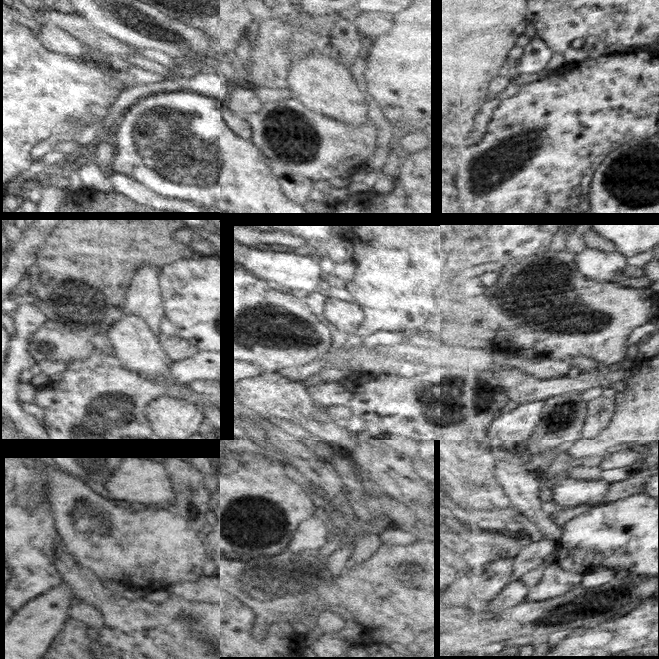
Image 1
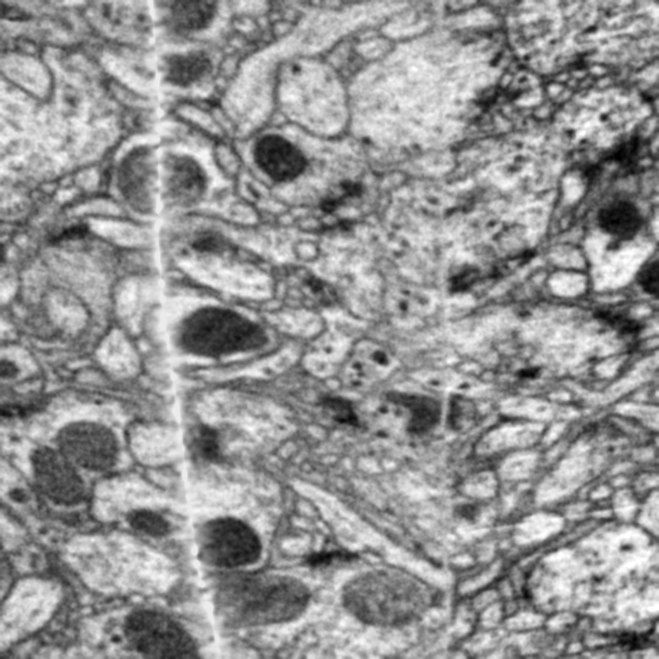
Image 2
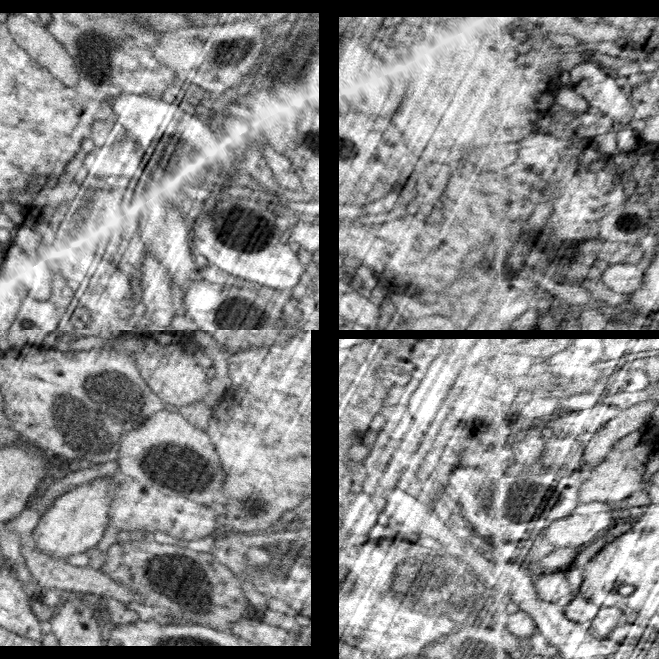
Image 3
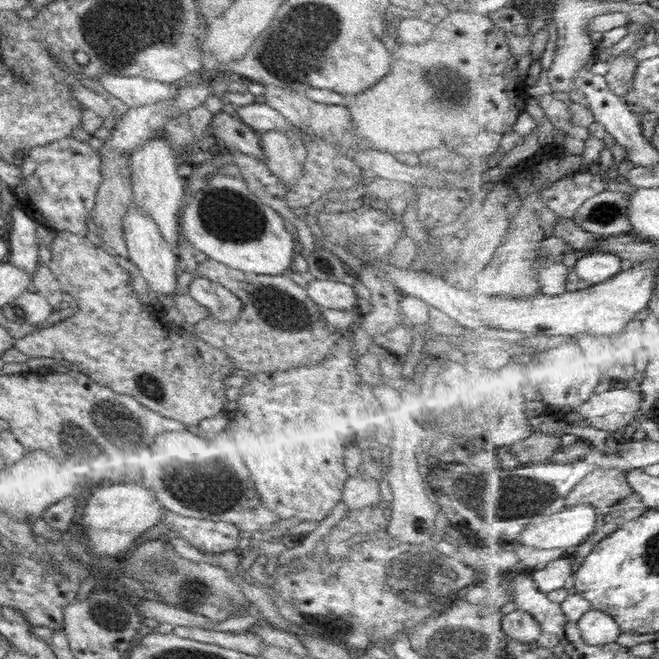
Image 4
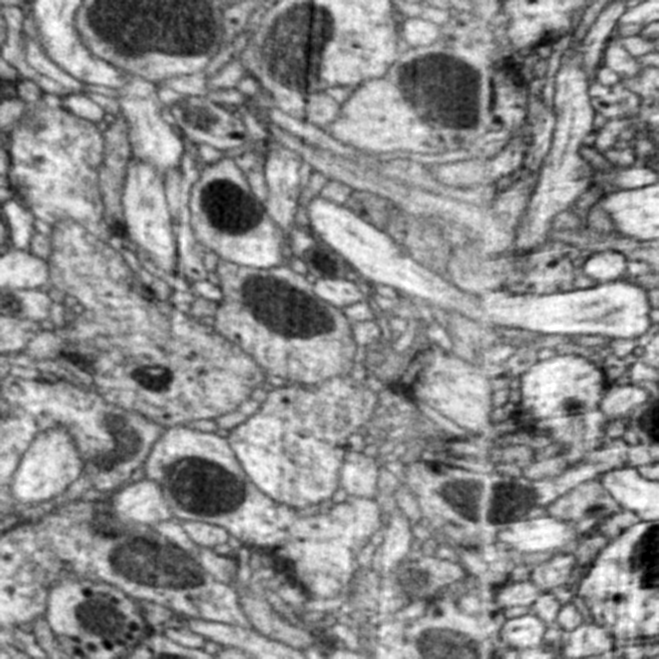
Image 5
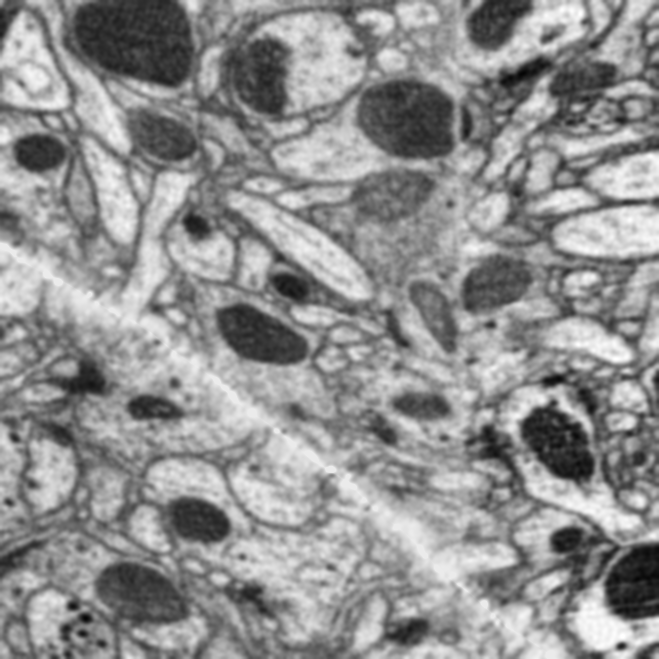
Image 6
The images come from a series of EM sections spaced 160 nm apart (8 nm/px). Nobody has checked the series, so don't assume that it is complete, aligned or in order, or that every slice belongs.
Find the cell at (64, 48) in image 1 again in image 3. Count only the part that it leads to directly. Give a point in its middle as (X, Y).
(45, 51)

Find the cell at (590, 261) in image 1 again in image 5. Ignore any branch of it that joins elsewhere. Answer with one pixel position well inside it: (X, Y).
(605, 267)

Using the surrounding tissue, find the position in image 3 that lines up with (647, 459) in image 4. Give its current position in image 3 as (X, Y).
(655, 466)

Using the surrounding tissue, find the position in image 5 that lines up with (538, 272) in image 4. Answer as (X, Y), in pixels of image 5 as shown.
(545, 270)

